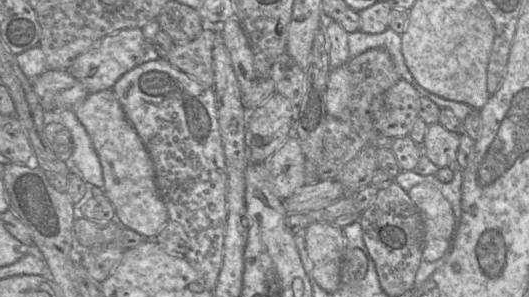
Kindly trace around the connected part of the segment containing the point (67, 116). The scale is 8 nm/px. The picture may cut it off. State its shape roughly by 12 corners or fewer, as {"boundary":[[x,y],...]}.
{"boundary":[[72,109],[61,111],[71,133],[71,172],[105,191],[93,142]]}

